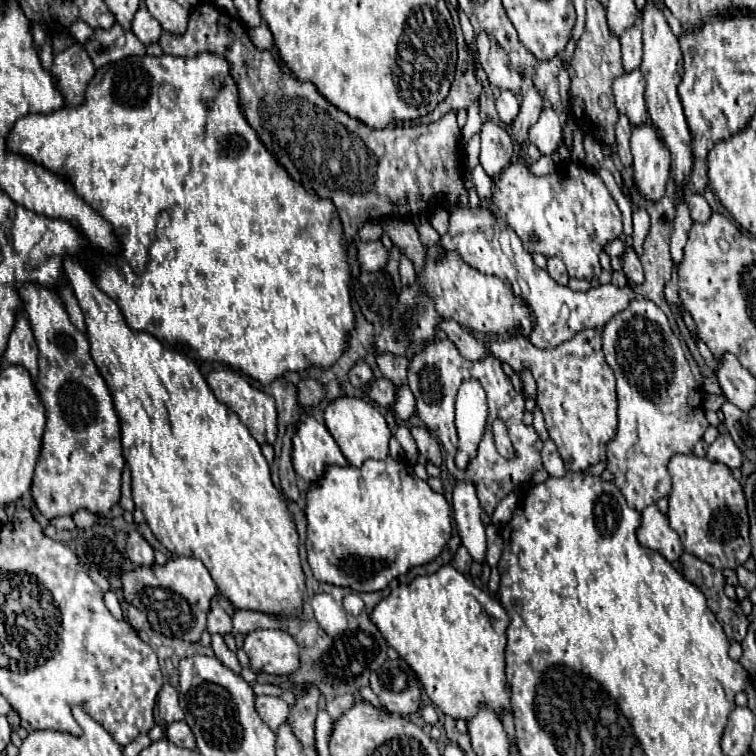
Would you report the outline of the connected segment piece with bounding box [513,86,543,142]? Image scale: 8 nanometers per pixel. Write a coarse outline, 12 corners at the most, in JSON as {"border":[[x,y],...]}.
{"border":[[529,86],[513,122],[513,140],[525,142],[527,130],[543,110],[543,96]]}

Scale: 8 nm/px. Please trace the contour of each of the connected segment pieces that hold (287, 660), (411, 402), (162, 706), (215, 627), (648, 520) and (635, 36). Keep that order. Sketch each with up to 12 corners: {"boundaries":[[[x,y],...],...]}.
{"boundaries":[[[253,630],[243,650],[253,672],[291,674],[297,642],[285,630]],[[407,384],[397,386],[393,410],[401,420],[415,412]],[[161,686],[157,694],[159,718],[171,724],[183,720],[177,690]],[[213,598],[207,614],[209,634],[231,632],[231,616]],[[655,504],[641,512],[637,540],[669,562],[683,554],[677,532]],[[641,26],[621,38],[625,72],[641,64]]]}

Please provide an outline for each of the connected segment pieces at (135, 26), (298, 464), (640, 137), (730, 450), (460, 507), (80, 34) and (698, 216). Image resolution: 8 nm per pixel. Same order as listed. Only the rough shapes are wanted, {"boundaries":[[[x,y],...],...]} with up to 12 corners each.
{"boundaries":[[[145,6],[137,10],[131,30],[145,46],[159,40],[161,24]],[[307,416],[293,436],[293,466],[315,484],[349,466],[323,422]],[[651,122],[633,130],[637,192],[659,202],[671,170]],[[727,432],[707,448],[707,458],[741,468],[741,450]],[[453,488],[453,518],[475,562],[485,562],[485,526],[475,488]],[[73,22],[69,32],[79,44],[85,44],[85,38],[93,34],[85,22]],[[687,194],[687,206],[695,222],[707,222],[711,206],[703,196]]]}

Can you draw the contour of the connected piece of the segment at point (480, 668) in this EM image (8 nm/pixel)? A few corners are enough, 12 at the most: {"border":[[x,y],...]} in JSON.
{"border":[[451,564],[371,612],[447,716],[509,710],[509,616]]}

